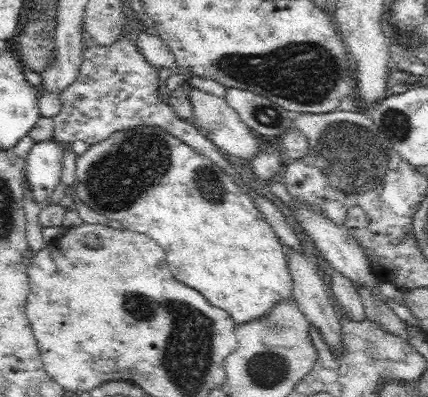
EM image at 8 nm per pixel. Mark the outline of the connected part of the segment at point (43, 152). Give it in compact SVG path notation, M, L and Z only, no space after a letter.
M56 140L36 142L24 159L27 163L25 179L39 206L47 205L46 199L54 195L54 188L60 183L62 156L67 147Z

